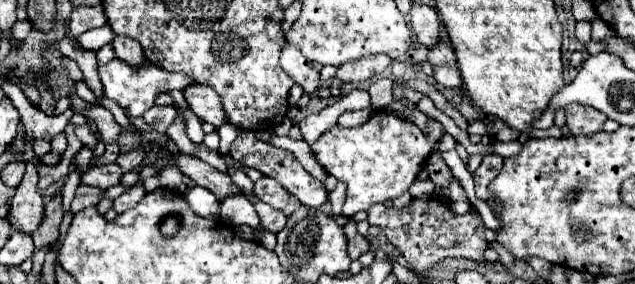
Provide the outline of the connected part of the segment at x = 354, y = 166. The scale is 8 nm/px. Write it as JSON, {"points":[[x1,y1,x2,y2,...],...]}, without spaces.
{"points":[[374,110,366,124,358,128,336,126,310,148,326,172,348,186,342,212,352,218,360,210,368,210,374,204,384,204,386,200,394,200,404,194,418,178,426,158,444,134,444,126,432,116,428,116,428,134,424,134,414,122,408,122,390,110]]}

